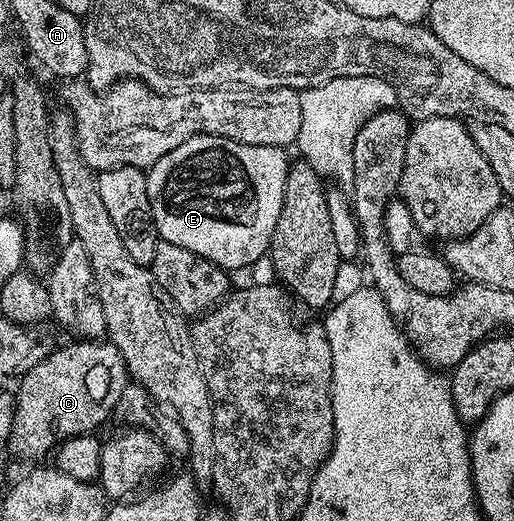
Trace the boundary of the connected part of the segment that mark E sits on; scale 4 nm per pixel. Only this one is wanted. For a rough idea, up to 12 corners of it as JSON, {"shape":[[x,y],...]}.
{"shape":[[192,136],[149,167],[161,241],[267,257],[287,151]]}

